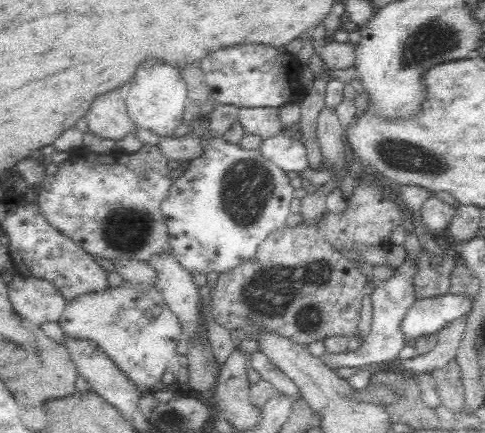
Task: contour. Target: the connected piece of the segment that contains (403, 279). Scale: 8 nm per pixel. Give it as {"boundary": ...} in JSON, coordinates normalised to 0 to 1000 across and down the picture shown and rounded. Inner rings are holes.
{"boundary":[[[843,536],[841,540],[837,559],[831,566],[837,577],[835,598],[829,605],[816,607],[816,624],[810,637],[792,649],[781,649],[769,667],[765,681],[769,723],[757,783],[744,792],[734,811],[689,818],[668,815],[662,829],[682,855],[695,855],[699,848],[742,852],[744,848],[759,848],[763,841],[788,843],[790,838],[816,834],[823,827],[823,813],[843,792],[837,788],[833,769],[829,769],[827,741],[858,695],[858,688],[854,688],[854,665],[849,665],[849,635],[854,635],[858,619],[854,619],[849,603],[854,603],[854,594],[858,594],[862,584],[870,584],[870,559],[860,540]]]}

